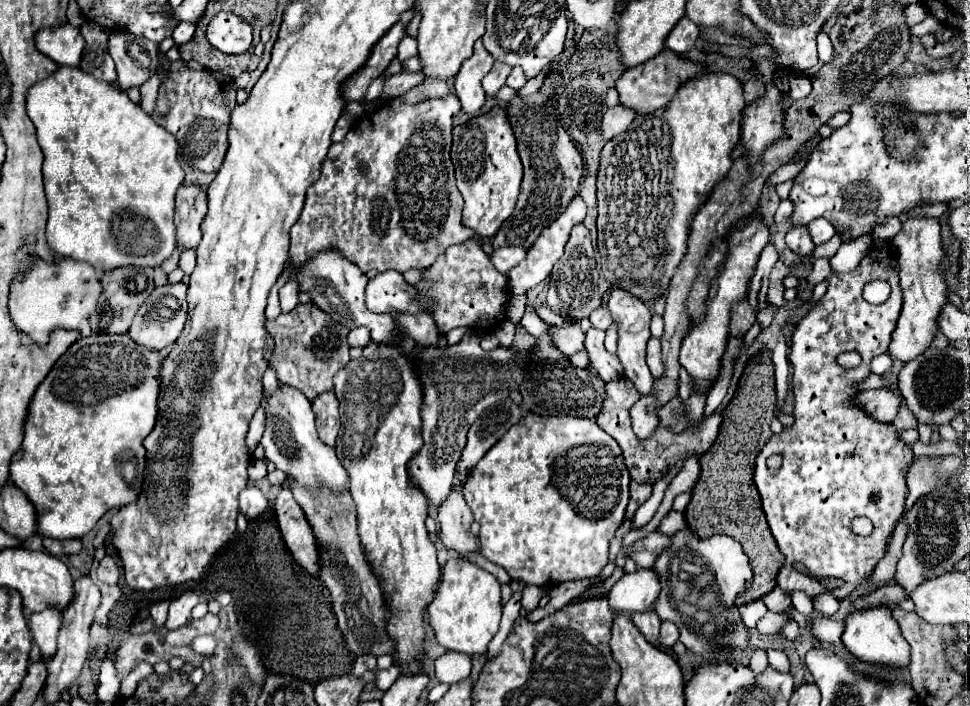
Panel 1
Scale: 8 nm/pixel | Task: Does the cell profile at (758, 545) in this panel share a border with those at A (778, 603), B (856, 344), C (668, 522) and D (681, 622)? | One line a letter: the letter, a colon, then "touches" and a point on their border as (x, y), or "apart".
A: touches (768, 592)
B: touches (761, 501)
C: touches (684, 519)
D: touches (743, 552)

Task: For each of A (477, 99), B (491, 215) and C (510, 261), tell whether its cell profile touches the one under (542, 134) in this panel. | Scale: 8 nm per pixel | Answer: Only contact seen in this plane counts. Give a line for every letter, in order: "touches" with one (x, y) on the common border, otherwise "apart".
A: apart
B: touches (522, 170)
C: touches (512, 245)

